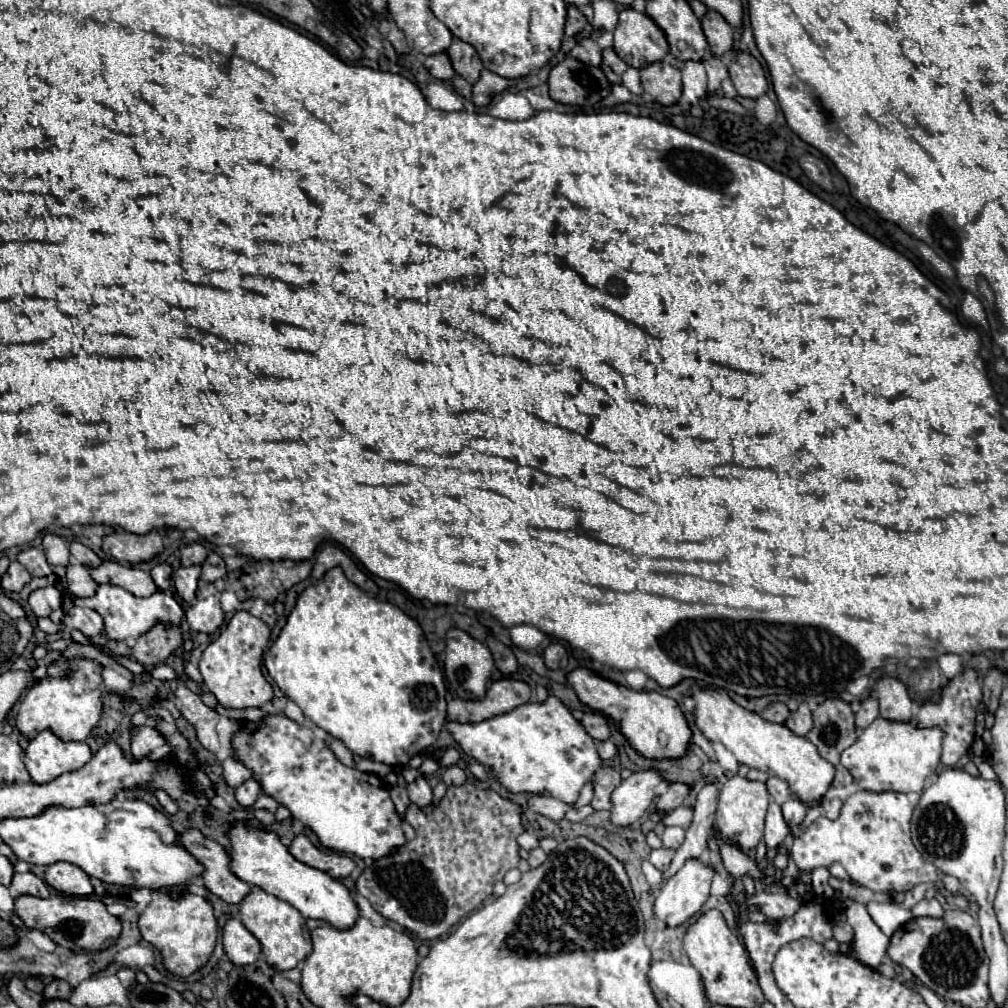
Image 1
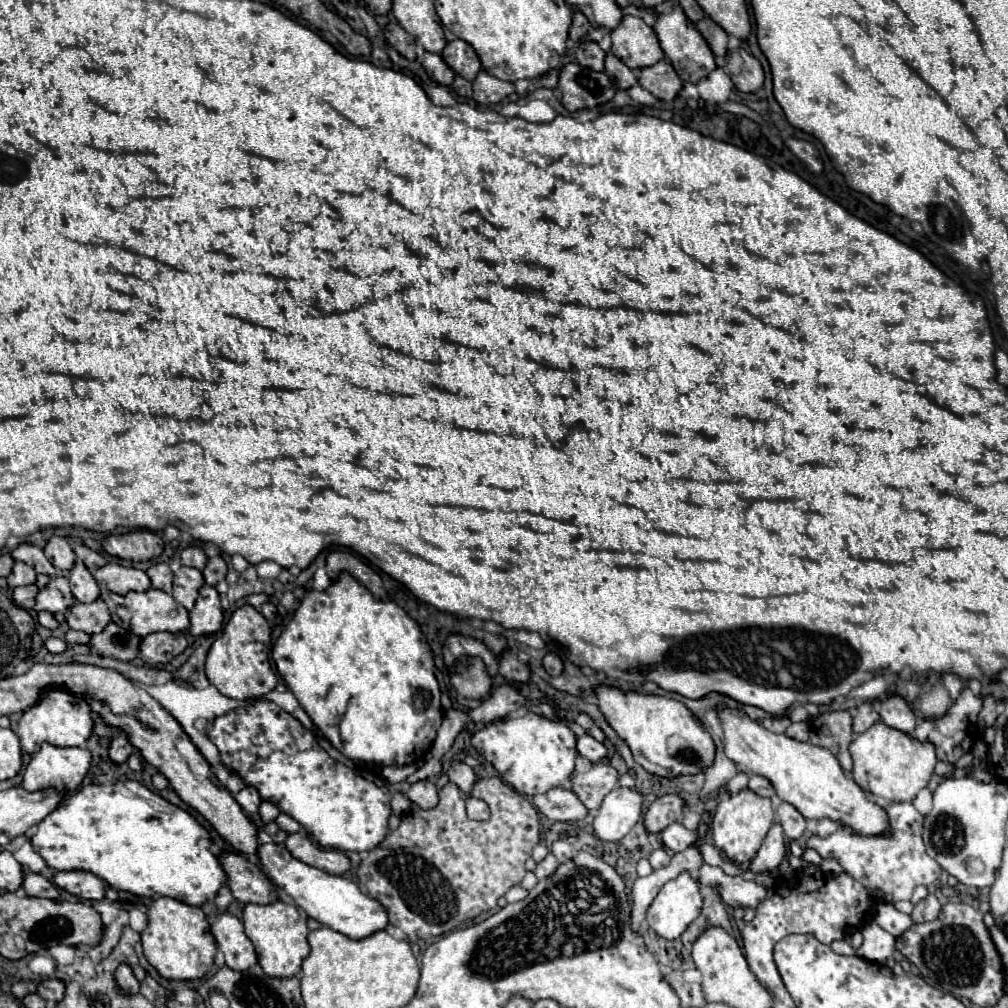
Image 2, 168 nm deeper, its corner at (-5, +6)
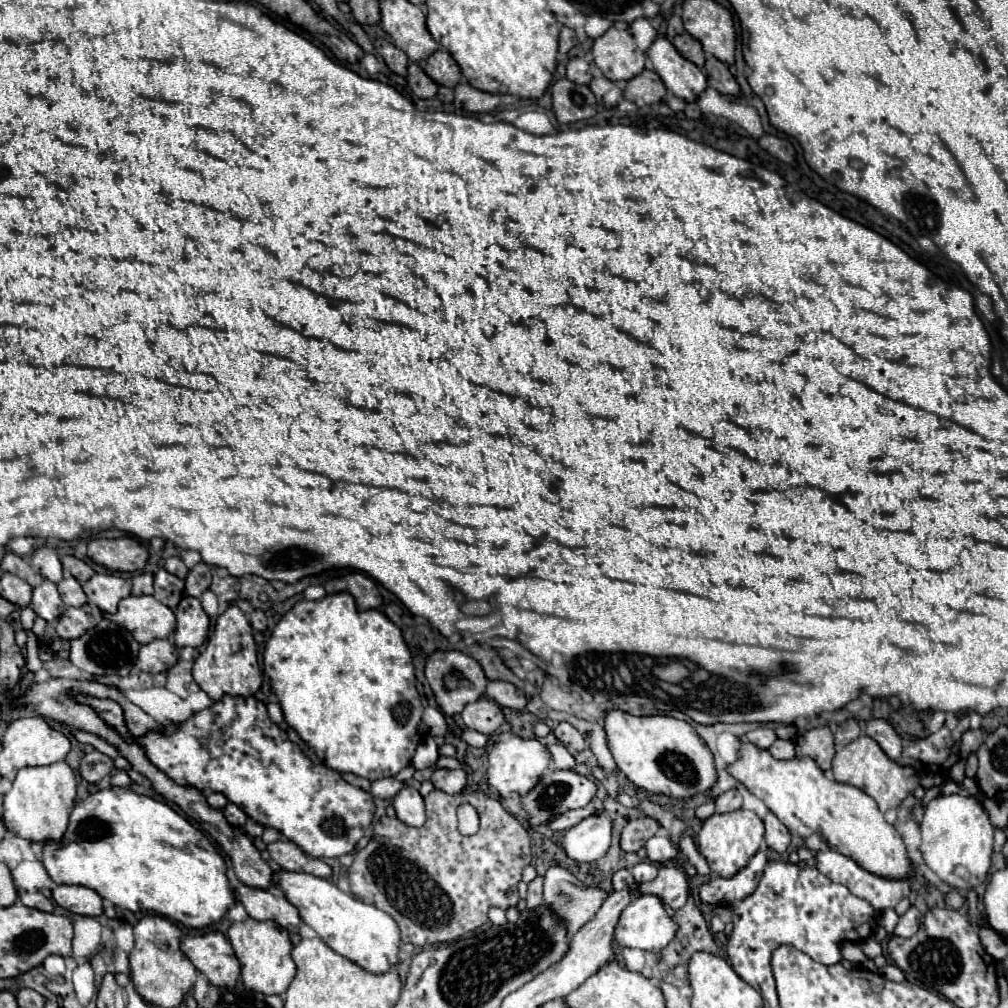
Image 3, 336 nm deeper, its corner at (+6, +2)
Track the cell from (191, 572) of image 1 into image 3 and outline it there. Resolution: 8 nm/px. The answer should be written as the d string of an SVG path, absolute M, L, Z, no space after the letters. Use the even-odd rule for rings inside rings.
M163 568L155 574L155 594L153 596L155 600L169 606L171 610L175 610L179 600L183 598L183 588L185 588L185 582L177 578L175 574L169 574Z

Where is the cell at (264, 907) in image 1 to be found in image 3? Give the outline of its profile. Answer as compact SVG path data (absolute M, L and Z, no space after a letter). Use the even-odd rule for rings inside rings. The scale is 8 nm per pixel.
M247 918L243 922L233 922L227 936L241 962L241 978L247 988L263 994L283 994L289 988L295 976L295 962L291 958L293 944L287 930L283 932L273 920L261 922L255 918Z

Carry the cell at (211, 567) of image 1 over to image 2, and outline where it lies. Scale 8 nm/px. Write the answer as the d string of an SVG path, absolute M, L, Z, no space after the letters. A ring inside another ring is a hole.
M216 556L216 558L208 558L208 564L206 568L202 570L204 574L204 582L210 584L210 586L216 586L216 582L220 582L224 576L226 576L226 562Z

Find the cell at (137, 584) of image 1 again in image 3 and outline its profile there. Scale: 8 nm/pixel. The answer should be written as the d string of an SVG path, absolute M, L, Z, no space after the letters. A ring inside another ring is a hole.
M93 574L91 580L83 584L83 590L99 610L117 612L119 600L131 594L131 584L113 574Z

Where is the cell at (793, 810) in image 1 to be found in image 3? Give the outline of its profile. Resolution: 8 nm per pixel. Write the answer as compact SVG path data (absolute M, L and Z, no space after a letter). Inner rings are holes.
M767 812L763 822L765 822L765 842L767 842L767 846L775 852L785 852L789 842L791 842L791 834L789 834L787 826L773 812Z

